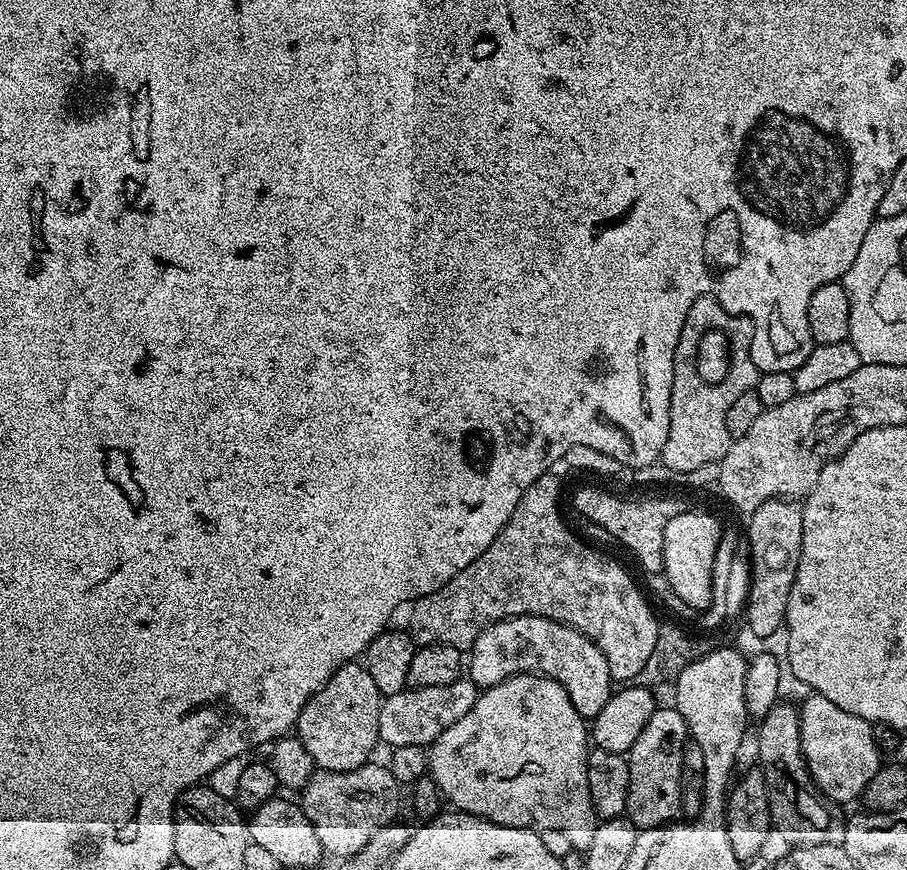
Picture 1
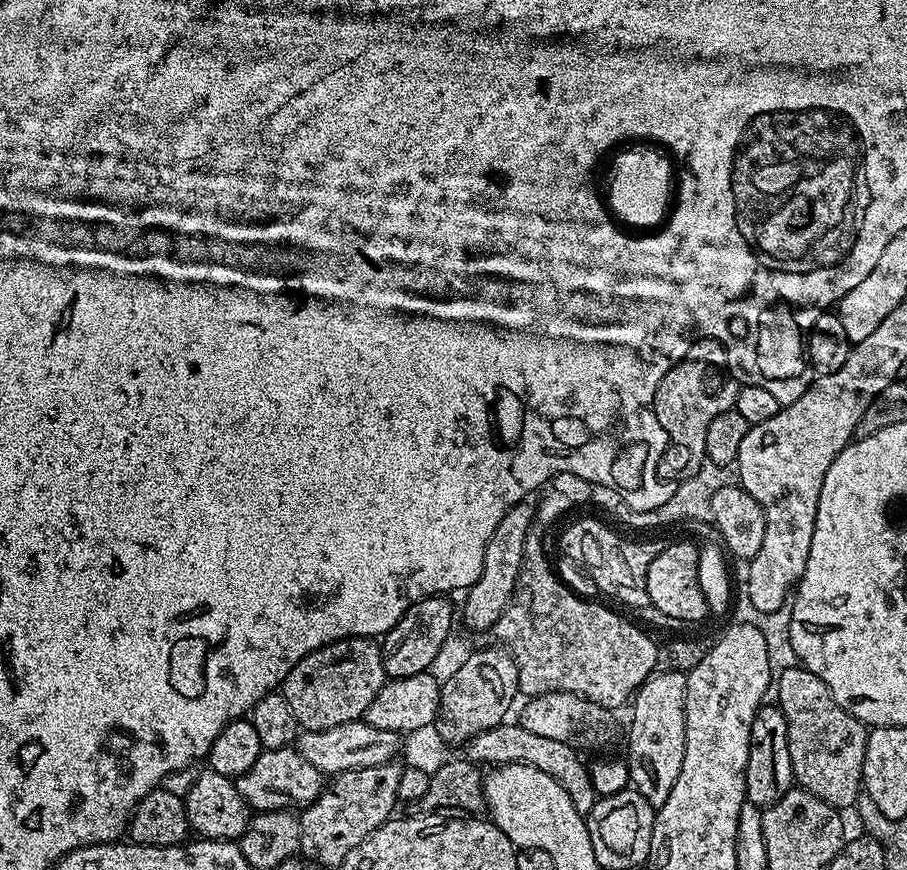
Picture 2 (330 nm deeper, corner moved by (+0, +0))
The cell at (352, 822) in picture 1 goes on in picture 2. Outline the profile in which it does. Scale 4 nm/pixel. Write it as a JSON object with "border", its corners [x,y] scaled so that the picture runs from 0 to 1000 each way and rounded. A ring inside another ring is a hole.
{"border":[[[325,859],[297,860],[287,866],[284,876],[259,898],[260,907],[282,933],[312,933],[318,930],[334,931],[345,924],[358,909],[359,892],[352,887]]]}

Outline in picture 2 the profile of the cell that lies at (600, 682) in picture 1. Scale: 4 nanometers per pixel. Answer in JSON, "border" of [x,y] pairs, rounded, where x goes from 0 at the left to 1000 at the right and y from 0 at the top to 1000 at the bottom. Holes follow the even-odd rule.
{"border":[[[603,795],[601,799],[585,801],[574,823],[573,836],[598,848],[607,848],[613,853],[624,853],[638,864],[657,862],[673,856],[681,844],[680,823],[674,815],[650,807],[644,800],[627,795]]]}

